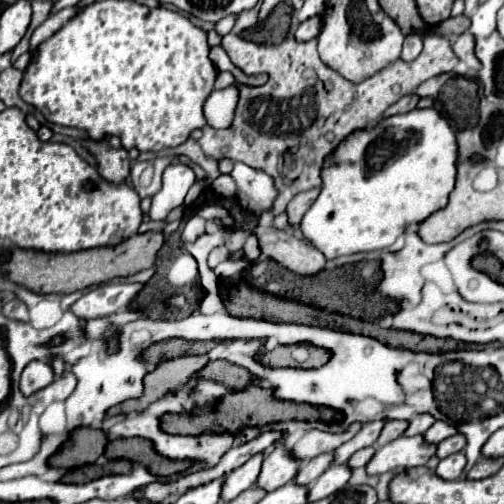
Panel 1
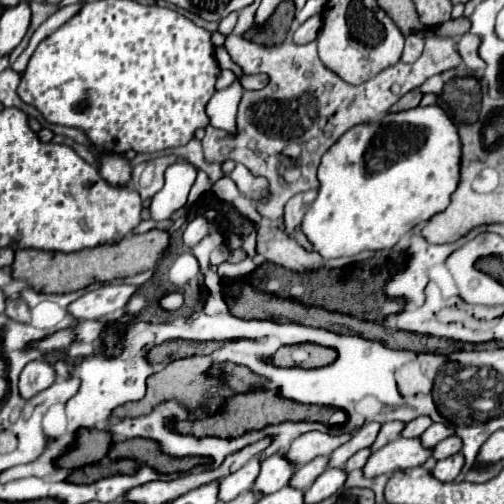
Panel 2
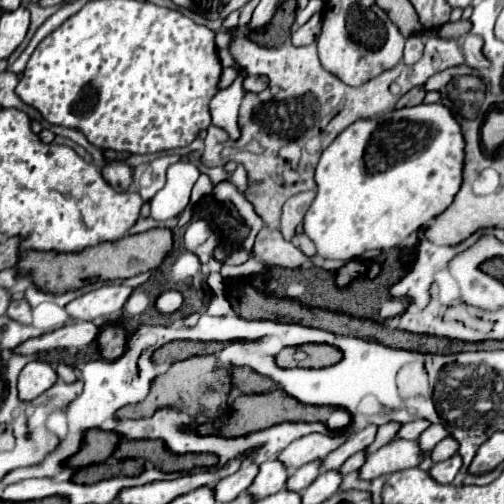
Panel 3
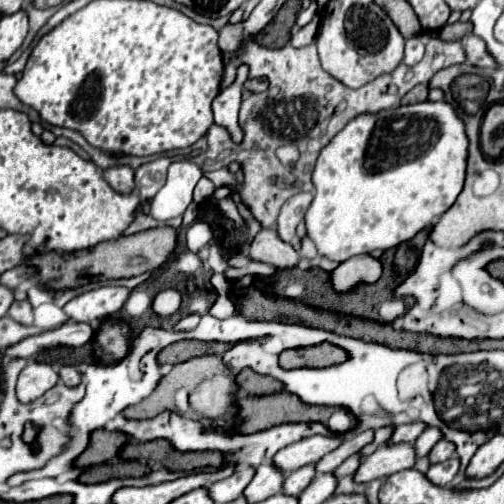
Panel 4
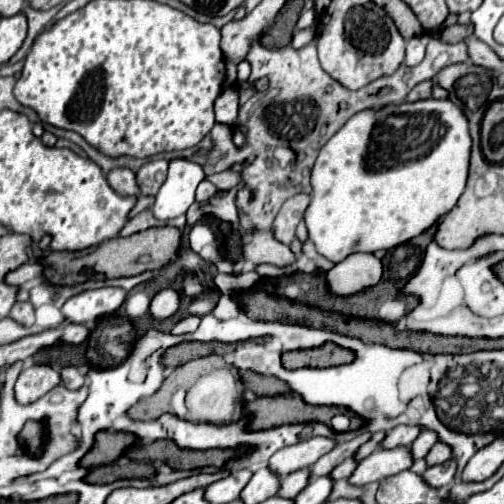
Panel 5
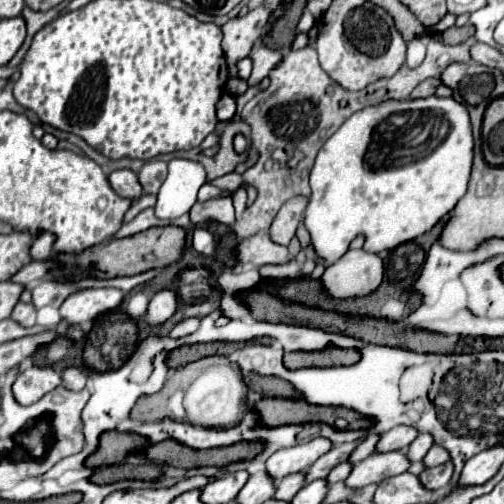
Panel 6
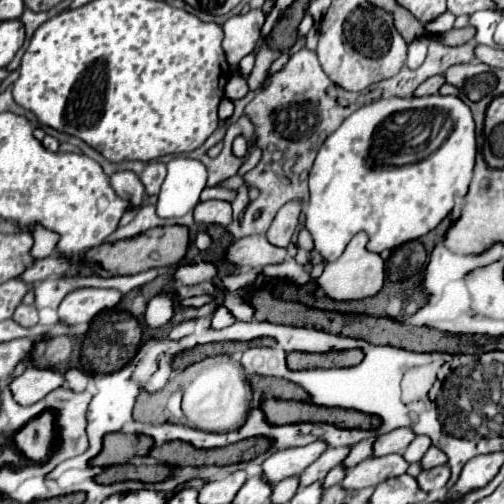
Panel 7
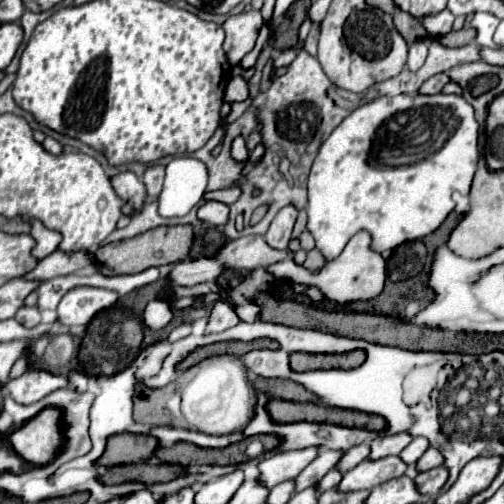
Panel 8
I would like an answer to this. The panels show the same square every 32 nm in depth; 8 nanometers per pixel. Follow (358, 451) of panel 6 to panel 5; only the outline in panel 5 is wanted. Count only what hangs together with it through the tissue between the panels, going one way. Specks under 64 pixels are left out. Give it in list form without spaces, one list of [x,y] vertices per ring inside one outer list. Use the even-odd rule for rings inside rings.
[[[378,432],[378,434],[372,434],[372,438],[368,440],[368,442],[364,442],[360,448],[358,448],[358,452],[354,454],[354,460],[364,460],[366,456],[370,456],[376,448],[378,448],[378,444],[380,444],[380,440],[384,438],[384,432]]]

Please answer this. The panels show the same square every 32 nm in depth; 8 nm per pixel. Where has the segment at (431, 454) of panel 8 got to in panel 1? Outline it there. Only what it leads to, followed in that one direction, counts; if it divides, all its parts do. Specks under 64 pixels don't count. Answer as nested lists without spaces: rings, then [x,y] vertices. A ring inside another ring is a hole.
[[[454,434],[454,436],[450,436],[448,440],[442,440],[440,444],[438,444],[438,448],[436,448],[436,458],[446,458],[446,456],[450,456],[450,454],[456,454],[456,452],[460,452],[464,448],[464,436],[460,436],[460,434]]]

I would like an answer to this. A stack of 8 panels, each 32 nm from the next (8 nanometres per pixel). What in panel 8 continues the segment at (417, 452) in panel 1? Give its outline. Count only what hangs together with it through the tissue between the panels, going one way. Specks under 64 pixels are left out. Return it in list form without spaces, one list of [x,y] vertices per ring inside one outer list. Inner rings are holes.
[[[386,456],[384,460],[364,460],[356,468],[348,470],[340,484],[336,486],[338,492],[358,492],[358,490],[372,490],[374,486],[388,482],[392,478],[400,478],[406,470],[406,464],[398,456]]]

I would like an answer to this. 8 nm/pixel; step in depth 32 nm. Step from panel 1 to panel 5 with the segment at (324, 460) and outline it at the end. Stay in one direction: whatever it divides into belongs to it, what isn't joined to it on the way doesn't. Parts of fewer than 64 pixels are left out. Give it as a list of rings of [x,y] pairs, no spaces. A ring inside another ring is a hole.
[[[308,470],[292,472],[292,474],[288,474],[288,476],[284,476],[284,478],[280,480],[278,496],[280,496],[280,498],[286,498],[286,500],[292,500],[306,484],[308,484]]]

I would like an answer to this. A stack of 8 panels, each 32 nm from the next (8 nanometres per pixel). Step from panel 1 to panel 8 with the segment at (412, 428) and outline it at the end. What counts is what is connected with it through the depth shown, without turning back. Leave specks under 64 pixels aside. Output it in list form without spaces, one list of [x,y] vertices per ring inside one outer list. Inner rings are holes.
[[[408,434],[378,436],[376,440],[370,442],[368,460],[380,460],[380,458],[386,458],[386,456],[396,456],[410,444],[410,440],[412,440],[412,436],[408,436]]]

